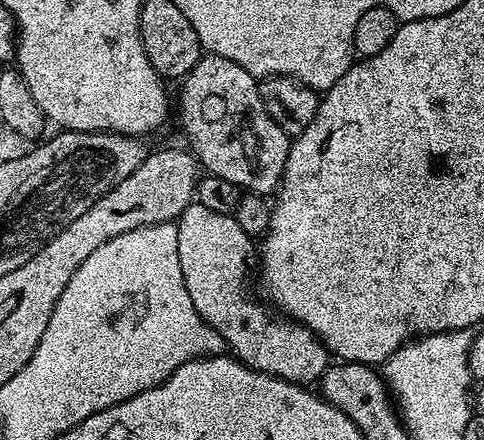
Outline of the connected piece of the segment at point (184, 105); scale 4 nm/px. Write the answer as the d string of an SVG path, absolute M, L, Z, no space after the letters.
M206 53L198 60L198 64L181 80L180 86L182 86L182 92L178 95L178 115L182 118L182 131L186 134L187 141L190 142L188 144L189 150L196 156L201 170L203 172L211 171L216 178L223 179L224 182L231 183L234 187L246 187L242 189L247 192L263 197L273 196L281 184L284 165L288 161L292 139L291 136L284 133L284 129L280 129L280 125L276 125L276 121L272 121L272 117L268 117L268 109L264 109L264 105L260 101L260 93L258 92L258 83L255 76L250 75L248 69L236 65L236 61L228 61L228 57Z

